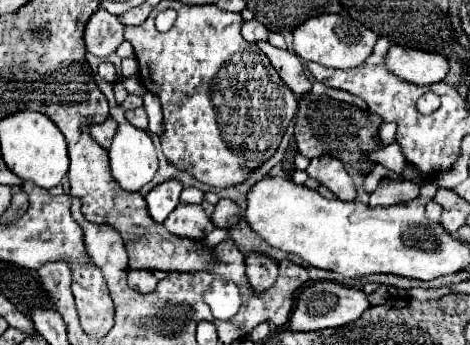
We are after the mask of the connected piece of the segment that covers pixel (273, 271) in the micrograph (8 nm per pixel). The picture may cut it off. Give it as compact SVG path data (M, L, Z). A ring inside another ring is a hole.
M251 254L245 258L245 264L247 264L247 280L253 286L253 290L265 292L269 290L269 286L273 286L279 266L275 260L261 254Z

